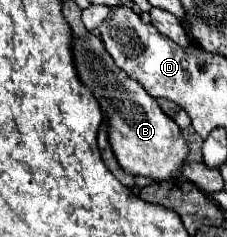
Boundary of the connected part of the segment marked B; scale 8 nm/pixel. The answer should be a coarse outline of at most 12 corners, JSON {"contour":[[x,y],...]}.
{"contour":[[96,35],[74,63],[130,175],[168,181],[188,143]]}

